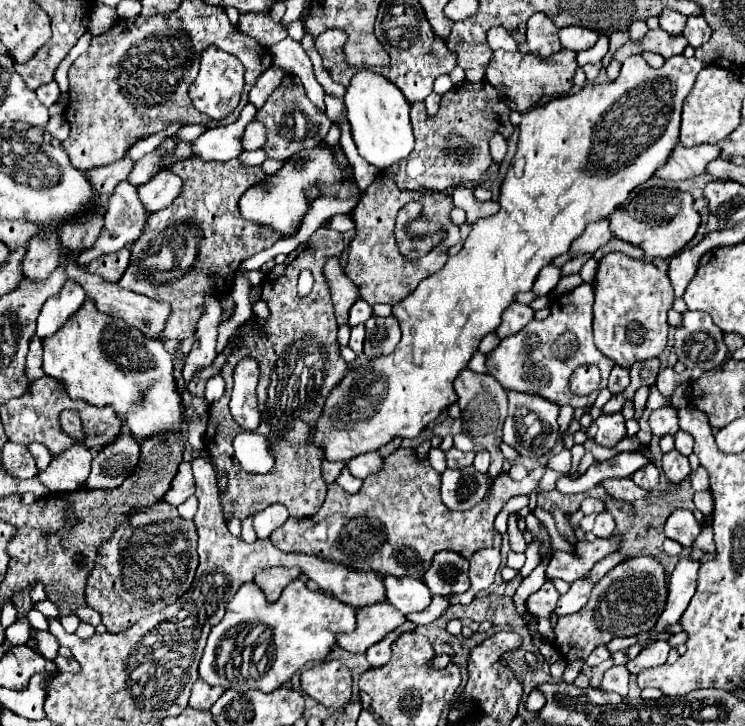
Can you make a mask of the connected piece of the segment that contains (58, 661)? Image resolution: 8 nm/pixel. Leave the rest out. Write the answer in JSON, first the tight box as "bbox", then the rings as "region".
{"bbox":[54,654,80,672],"region":[[[60,654],[54,658],[54,664],[58,666],[58,672],[78,672],[80,670],[80,666],[74,658],[66,658],[66,656],[60,656]]]}

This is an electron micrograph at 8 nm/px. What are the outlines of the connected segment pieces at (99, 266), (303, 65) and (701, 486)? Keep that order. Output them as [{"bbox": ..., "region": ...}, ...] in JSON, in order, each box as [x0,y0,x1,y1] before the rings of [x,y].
[{"bbox":[88,250,130,282],"region":[[[118,250],[114,254],[104,254],[88,266],[88,272],[102,276],[108,282],[120,282],[126,266],[130,260],[130,250]]]},{"bbox":[270,36,324,110],"region":[[[288,36],[288,38],[284,38],[282,42],[274,44],[274,46],[270,48],[270,52],[272,52],[272,56],[274,56],[274,64],[276,64],[278,68],[282,68],[284,72],[296,74],[296,76],[302,80],[308,98],[310,98],[320,110],[324,110],[324,88],[316,82],[314,72],[312,72],[312,62],[310,62],[308,54],[304,52],[302,44],[296,42],[296,40],[292,40],[292,38]]]},{"bbox":[690,466,708,490],"region":[[[700,466],[698,470],[694,470],[692,474],[690,474],[690,484],[692,484],[692,488],[694,490],[708,490],[708,470],[704,468],[704,466]]]}]

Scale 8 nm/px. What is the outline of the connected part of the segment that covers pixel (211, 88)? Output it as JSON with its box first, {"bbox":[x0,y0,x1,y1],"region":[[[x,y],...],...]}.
{"bbox":[190,48,244,118],"region":[[[206,48],[200,54],[200,72],[198,72],[194,84],[190,86],[190,98],[192,98],[194,106],[200,112],[208,114],[210,118],[220,118],[220,116],[226,118],[238,106],[242,86],[244,86],[244,66],[240,64],[240,60],[236,56],[230,56],[224,50]]]}

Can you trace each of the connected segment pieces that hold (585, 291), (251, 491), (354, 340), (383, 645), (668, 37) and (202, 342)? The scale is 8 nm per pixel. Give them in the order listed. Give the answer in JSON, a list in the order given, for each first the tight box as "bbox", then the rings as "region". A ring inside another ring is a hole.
[{"bbox":[488,284,616,408],"region":[[[582,284],[576,290],[562,294],[558,300],[552,302],[552,312],[546,320],[532,320],[524,330],[520,330],[518,334],[512,334],[508,338],[504,338],[500,342],[500,346],[488,356],[488,370],[490,374],[504,386],[504,390],[518,390],[518,392],[528,392],[528,394],[538,394],[550,402],[556,404],[570,404],[572,408],[584,408],[584,406],[592,406],[598,392],[590,394],[590,396],[576,396],[574,392],[570,392],[568,388],[568,378],[570,374],[582,366],[582,364],[596,364],[604,376],[604,386],[608,382],[610,370],[616,366],[610,358],[606,358],[596,346],[594,346],[594,338],[592,338],[592,304],[594,304],[594,288],[592,284]]]},{"bbox":[206,222,348,520],"region":[[[324,222],[306,244],[288,254],[286,262],[270,270],[262,284],[262,300],[270,308],[268,320],[248,320],[236,338],[240,344],[234,346],[232,354],[222,366],[222,376],[226,380],[226,392],[218,402],[210,404],[208,428],[206,428],[206,450],[214,458],[216,466],[228,474],[228,490],[220,492],[226,520],[232,516],[244,520],[270,504],[284,504],[294,518],[314,516],[326,498],[326,482],[320,472],[320,448],[312,444],[312,426],[316,424],[328,392],[336,386],[338,380],[348,372],[348,364],[340,356],[340,346],[336,342],[336,316],[332,306],[330,288],[324,278],[324,264],[328,258],[340,258],[346,250],[342,234],[330,230]],[[302,270],[314,274],[314,288],[308,296],[300,298],[296,282]],[[316,350],[316,352],[308,352]],[[244,356],[256,356],[260,360],[260,384],[258,384],[258,404],[262,410],[260,434],[272,436],[276,440],[276,464],[268,474],[250,474],[240,468],[232,440],[242,428],[232,420],[228,402],[232,392],[232,374],[236,364]]]},{"bbox":[350,326,364,354],"region":[[[354,326],[352,334],[350,334],[350,348],[356,354],[362,354],[362,344],[364,344],[364,326]]]},{"bbox":[366,622,414,668],"region":[[[406,622],[406,624],[402,624],[400,628],[396,628],[394,632],[390,632],[386,638],[382,638],[378,644],[374,644],[372,648],[368,648],[366,656],[368,656],[368,662],[372,664],[372,668],[380,668],[380,666],[384,666],[384,664],[390,660],[390,656],[392,656],[392,648],[390,648],[392,642],[394,642],[396,638],[400,638],[404,632],[414,630],[412,626],[414,626],[412,622]]]},{"bbox":[614,28,688,64],"region":[[[658,28],[658,30],[648,30],[648,34],[638,42],[632,42],[632,40],[626,42],[622,48],[616,50],[614,60],[622,64],[628,56],[636,56],[642,52],[656,52],[656,54],[662,54],[664,58],[670,58],[676,54],[682,54],[686,46],[688,46],[688,40],[684,36],[668,34],[662,28]]]},{"bbox":[184,296,222,382],"region":[[[208,296],[208,308],[204,308],[204,316],[196,326],[196,342],[192,352],[186,358],[184,366],[184,380],[190,382],[200,370],[208,368],[216,358],[216,336],[218,336],[218,322],[220,322],[222,306],[216,296]]]}]

